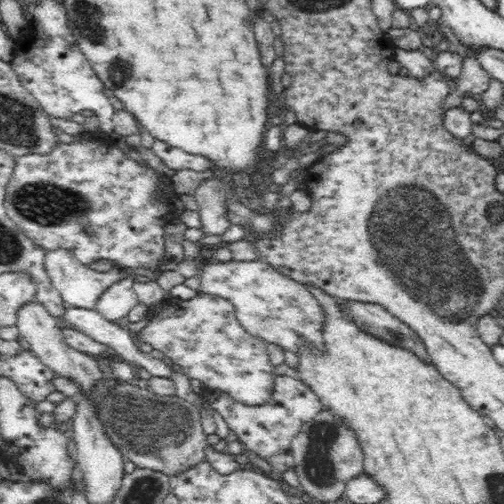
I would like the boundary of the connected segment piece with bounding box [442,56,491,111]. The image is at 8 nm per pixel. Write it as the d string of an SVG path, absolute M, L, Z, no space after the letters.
M475 56L464 57L462 72L452 84L451 94L446 96L442 109L448 111L460 107L462 98L466 98L470 94L483 94L489 88L490 80L490 73L480 65L480 61Z

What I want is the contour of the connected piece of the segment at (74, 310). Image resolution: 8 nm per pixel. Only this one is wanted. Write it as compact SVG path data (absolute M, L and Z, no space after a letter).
M71 306L65 310L64 322L65 327L76 328L76 330L82 331L90 338L106 345L106 347L110 347L112 352L116 353L120 360L134 366L136 369L141 367L146 368L153 377L174 378L178 382L184 382L177 370L170 369L163 360L152 357L150 353L140 351L131 331L125 330L116 323L105 319L102 314L95 309Z

